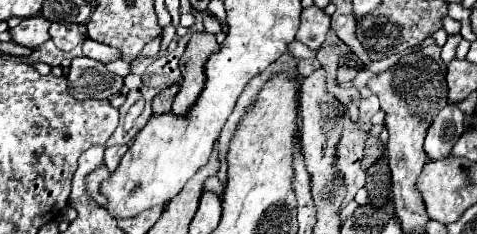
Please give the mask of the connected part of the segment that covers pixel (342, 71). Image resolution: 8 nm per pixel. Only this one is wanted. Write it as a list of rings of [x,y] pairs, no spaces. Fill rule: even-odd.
[[[341,65],[337,70],[337,82],[339,85],[343,85],[343,83],[349,83],[349,81],[353,80],[355,75],[357,75],[357,67],[347,67],[347,65]]]

